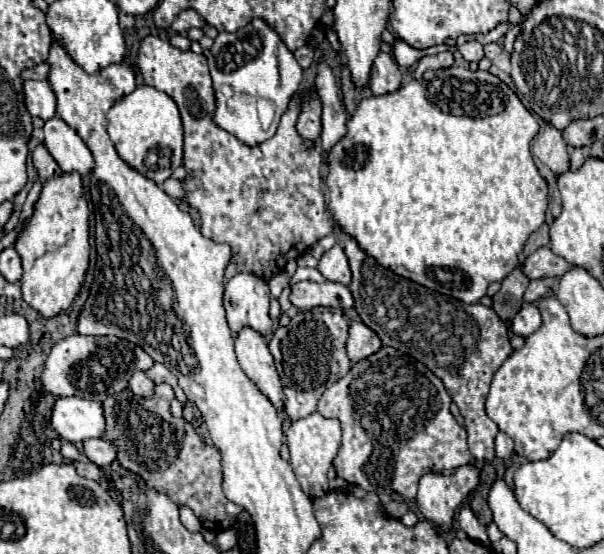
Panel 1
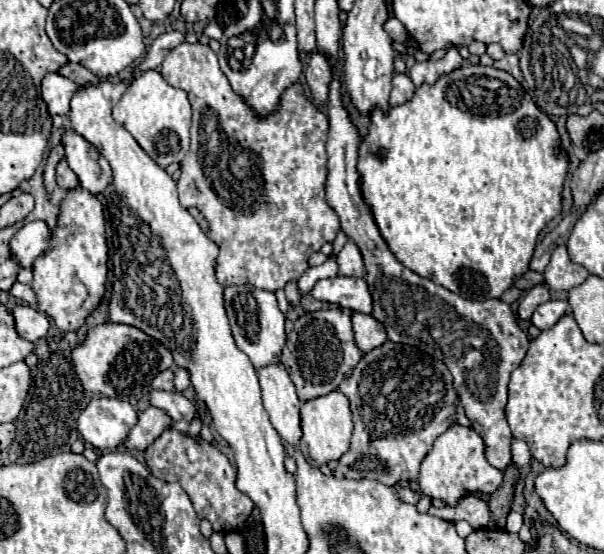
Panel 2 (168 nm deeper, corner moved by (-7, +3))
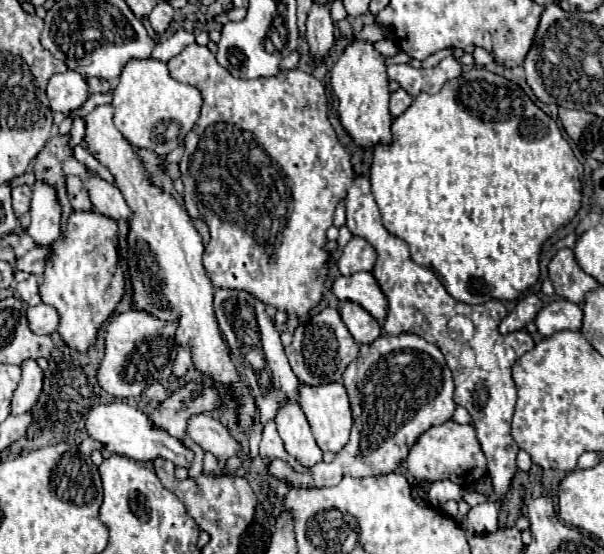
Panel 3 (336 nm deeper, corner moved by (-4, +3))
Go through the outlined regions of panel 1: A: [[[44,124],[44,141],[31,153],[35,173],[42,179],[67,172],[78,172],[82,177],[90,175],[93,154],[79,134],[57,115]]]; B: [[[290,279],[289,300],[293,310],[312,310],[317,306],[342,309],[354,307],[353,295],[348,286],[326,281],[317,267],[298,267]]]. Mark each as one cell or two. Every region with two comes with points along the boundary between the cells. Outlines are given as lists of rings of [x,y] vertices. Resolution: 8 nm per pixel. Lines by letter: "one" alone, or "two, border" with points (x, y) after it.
A: two, border (43, 143), (52, 158), (62, 172)
B: two, border (326, 281), (302, 280), (291, 285)

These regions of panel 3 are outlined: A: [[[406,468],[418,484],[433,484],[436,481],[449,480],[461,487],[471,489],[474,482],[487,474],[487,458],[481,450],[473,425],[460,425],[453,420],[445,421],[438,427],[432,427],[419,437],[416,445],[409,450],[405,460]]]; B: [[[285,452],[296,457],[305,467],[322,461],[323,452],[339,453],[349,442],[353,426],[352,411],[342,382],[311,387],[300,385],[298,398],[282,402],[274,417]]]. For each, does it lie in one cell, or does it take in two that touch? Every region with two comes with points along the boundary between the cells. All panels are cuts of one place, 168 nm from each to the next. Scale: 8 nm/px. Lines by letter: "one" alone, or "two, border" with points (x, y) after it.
A: one
B: two, border (296, 399), (305, 415), (314, 441), (322, 452)

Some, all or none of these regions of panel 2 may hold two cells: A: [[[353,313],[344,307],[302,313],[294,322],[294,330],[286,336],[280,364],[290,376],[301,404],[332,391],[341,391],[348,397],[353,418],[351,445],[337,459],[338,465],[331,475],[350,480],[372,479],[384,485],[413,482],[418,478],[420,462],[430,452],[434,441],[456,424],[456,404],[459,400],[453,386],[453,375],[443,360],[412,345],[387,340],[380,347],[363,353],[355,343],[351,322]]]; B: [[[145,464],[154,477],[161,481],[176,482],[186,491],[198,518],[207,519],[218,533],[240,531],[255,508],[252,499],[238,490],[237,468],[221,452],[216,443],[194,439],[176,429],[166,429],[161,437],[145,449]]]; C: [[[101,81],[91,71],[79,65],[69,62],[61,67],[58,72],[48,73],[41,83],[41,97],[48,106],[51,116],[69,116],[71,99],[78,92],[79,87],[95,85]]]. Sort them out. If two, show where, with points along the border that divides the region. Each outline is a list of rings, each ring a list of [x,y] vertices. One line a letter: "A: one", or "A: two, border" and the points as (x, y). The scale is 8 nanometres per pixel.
A: two, border (363, 353), (352, 372), (337, 387), (337, 390)
B: one
C: two, border (57, 72), (73, 80), (79, 86)

